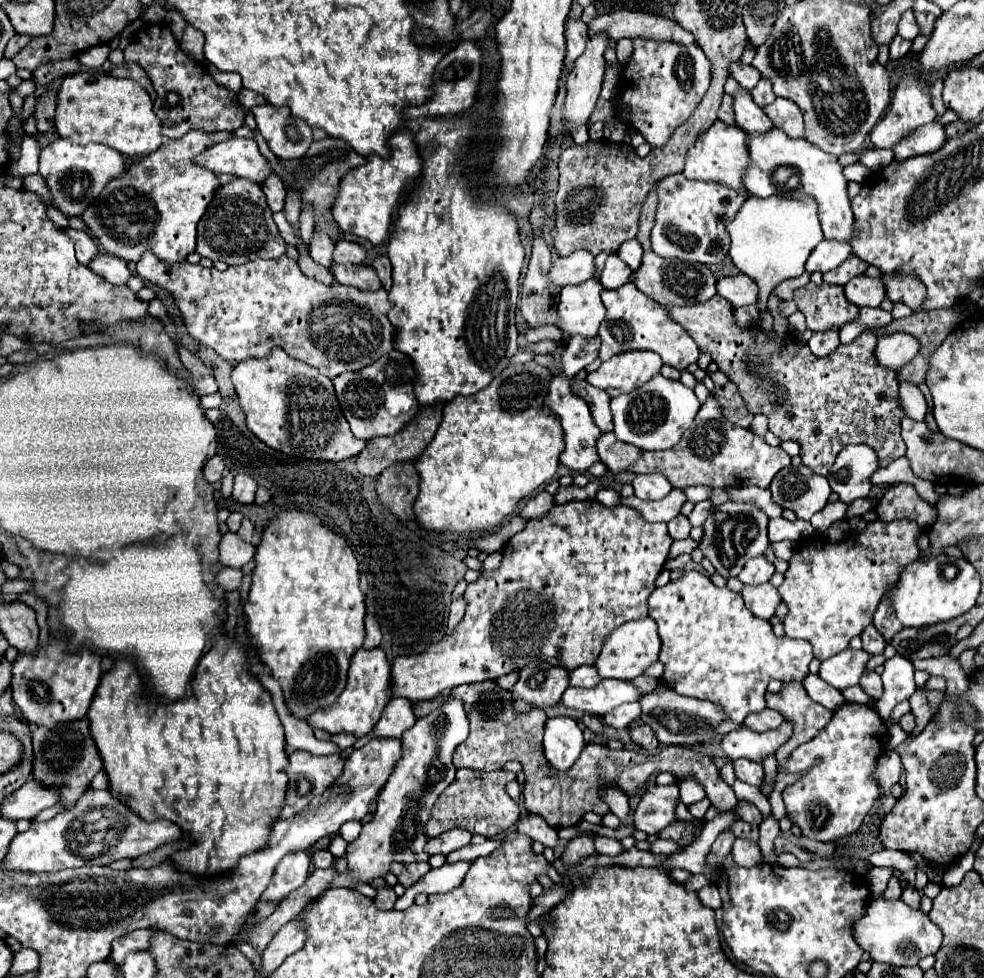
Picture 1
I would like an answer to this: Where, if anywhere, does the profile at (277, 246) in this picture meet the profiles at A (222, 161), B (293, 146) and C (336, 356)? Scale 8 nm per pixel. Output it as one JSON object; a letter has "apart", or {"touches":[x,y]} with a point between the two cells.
{"A":{"touches":[249,179]},"B":"apart","C":{"touches":[257,258]}}

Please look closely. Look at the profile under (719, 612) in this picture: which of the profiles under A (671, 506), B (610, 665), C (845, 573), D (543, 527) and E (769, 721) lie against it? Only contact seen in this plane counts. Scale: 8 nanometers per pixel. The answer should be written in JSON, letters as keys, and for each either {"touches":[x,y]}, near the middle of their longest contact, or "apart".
{"A":"apart","B":{"touches":[658,635]},"C":{"touches":[803,641]},"D":{"touches":[647,601]},"E":{"touches":[752,713]}}

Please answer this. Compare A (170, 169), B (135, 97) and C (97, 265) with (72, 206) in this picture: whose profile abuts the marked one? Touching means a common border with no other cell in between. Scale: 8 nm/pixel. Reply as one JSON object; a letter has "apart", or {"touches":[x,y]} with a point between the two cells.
{"A":{"touches":[101,192]},"B":{"touches":[93,142]},"C":"apart"}

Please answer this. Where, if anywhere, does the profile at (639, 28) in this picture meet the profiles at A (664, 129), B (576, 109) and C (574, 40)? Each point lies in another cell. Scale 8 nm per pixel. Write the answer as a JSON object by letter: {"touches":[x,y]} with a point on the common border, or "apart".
{"A":{"touches":[664,40]},"B":{"touches":[600,33]},"C":{"touches":[586,29]}}

